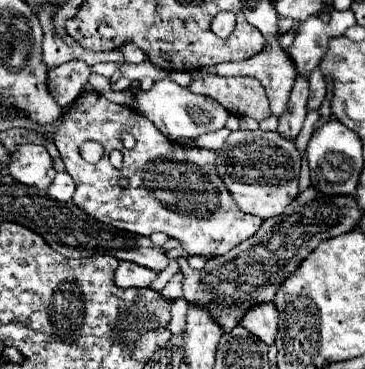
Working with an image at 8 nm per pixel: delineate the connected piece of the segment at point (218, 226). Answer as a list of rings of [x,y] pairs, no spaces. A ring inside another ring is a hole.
[[[93,91],[83,93],[83,97],[71,105],[53,141],[61,153],[67,173],[77,185],[73,203],[101,223],[147,237],[161,231],[179,239],[189,255],[211,257],[225,255],[235,245],[251,237],[263,223],[261,217],[241,211],[233,195],[223,185],[215,167],[215,149],[181,147],[167,139],[135,109],[111,103]],[[123,133],[131,133],[137,139],[133,149],[123,147]],[[85,141],[97,141],[105,147],[105,155],[99,163],[91,165],[83,161],[79,147]],[[113,149],[119,149],[125,155],[121,169],[115,169],[109,163],[109,151]],[[119,175],[129,179],[129,185],[121,193],[117,193]],[[157,201],[161,205],[157,205]]]

